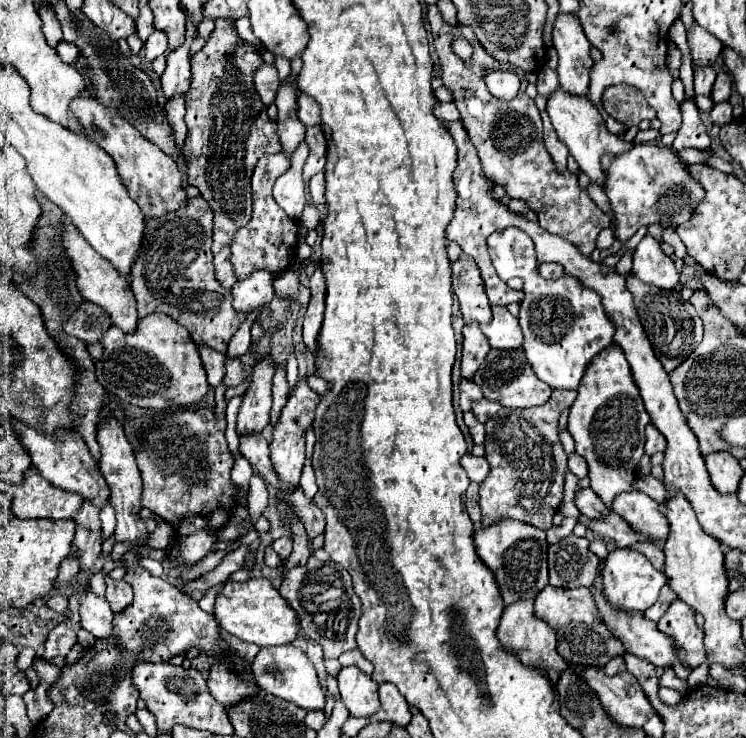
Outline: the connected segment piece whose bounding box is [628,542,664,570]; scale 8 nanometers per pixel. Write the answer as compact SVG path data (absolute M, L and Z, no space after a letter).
M640 542L640 544L632 544L632 546L628 546L628 548L642 552L642 554L654 564L654 568L658 568L658 570L664 568L664 552L662 552L660 548L656 548L654 544L650 544L650 542Z

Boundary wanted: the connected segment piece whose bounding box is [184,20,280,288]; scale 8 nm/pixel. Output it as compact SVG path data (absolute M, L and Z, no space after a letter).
M218 20L214 26L214 32L210 34L208 42L200 52L192 56L192 84L186 92L186 116L184 122L188 126L188 136L184 142L184 154L188 156L188 182L196 188L200 188L202 198L210 204L214 210L214 266L216 266L216 278L222 282L224 288L232 288L236 282L236 274L232 272L230 262L230 244L232 236L248 224L252 216L252 172L256 166L256 160L264 154L278 154L280 142L276 136L276 122L272 122L266 114L266 104L262 104L254 84L252 84L252 72L264 64L262 54L258 48L246 40L242 40L236 32L234 24L228 24L228 20Z

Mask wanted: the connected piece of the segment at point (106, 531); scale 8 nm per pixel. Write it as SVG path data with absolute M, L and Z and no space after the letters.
M107 502L106 506L104 506L104 508L100 510L99 517L103 530L101 538L102 541L104 541L112 534L114 534L116 527L115 511L109 502Z

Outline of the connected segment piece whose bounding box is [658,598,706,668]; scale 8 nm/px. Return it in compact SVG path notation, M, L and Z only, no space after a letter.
M676 598L668 612L660 618L658 630L672 636L680 652L680 660L688 668L704 664L704 632L696 626L696 610Z

